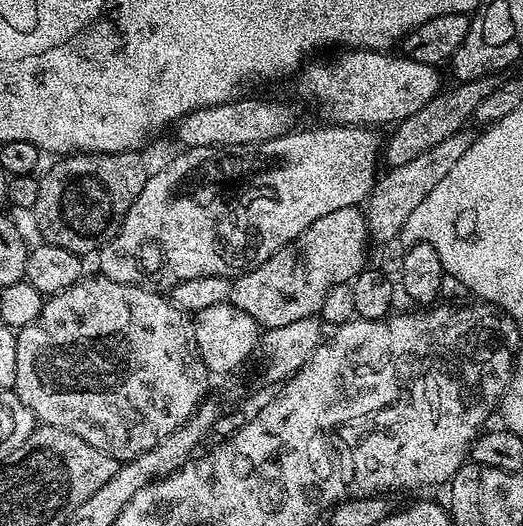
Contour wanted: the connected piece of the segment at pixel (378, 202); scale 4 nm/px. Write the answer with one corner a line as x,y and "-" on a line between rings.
465,127
449,139
442,140
435,147
430,147
427,151
422,151
415,159
410,159
407,163
402,163
400,167
390,167
386,174
384,172
377,178
371,192
366,198
367,205
375,207
372,217
369,216
367,234
378,243
390,242
402,230
404,225
408,225
412,213
424,202
430,191
434,189
445,178
445,173
451,168
460,165
468,149
474,143
474,135
471,128

